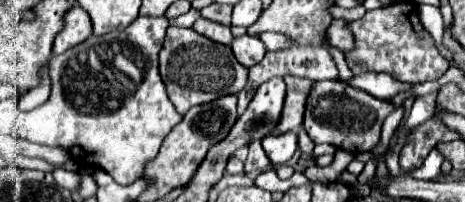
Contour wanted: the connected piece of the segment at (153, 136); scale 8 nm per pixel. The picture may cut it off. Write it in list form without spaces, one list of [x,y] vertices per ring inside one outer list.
[[[138,16],[136,22],[132,22],[132,26],[128,26],[128,30],[122,30],[120,34],[90,36],[88,40],[66,50],[64,54],[52,56],[50,60],[52,94],[48,102],[44,102],[42,106],[30,112],[22,112],[18,116],[16,136],[22,140],[30,140],[34,144],[60,146],[68,152],[78,150],[70,156],[80,168],[82,166],[102,168],[122,186],[128,186],[134,180],[138,180],[142,176],[144,164],[158,154],[166,134],[182,120],[174,104],[168,100],[166,86],[158,74],[158,52],[164,42],[166,28],[168,28],[168,18]]]

